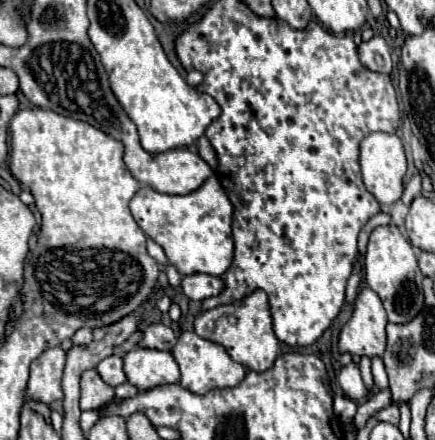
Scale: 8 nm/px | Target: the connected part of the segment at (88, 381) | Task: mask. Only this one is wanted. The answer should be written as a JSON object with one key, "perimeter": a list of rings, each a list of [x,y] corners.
{"perimeter":[[[87,370],[81,376],[81,410],[95,410],[113,396],[113,386],[105,384],[97,370]]]}

